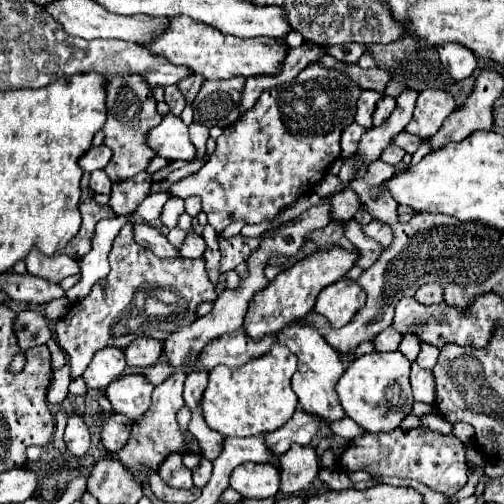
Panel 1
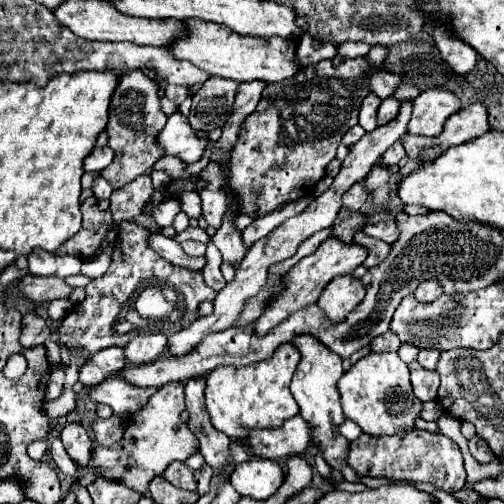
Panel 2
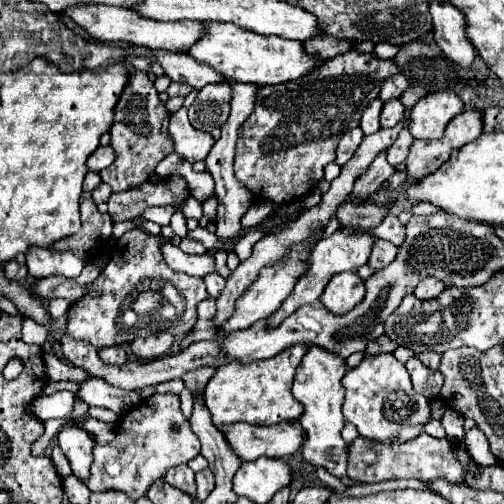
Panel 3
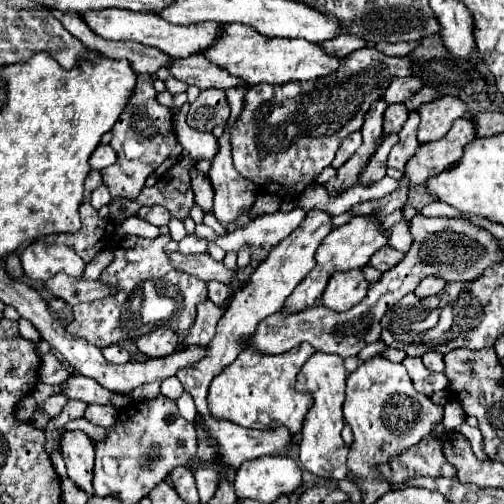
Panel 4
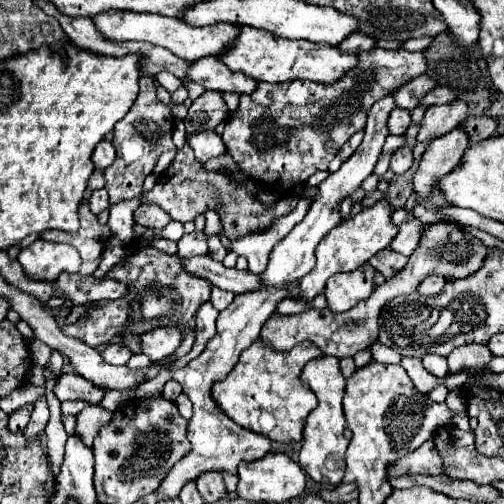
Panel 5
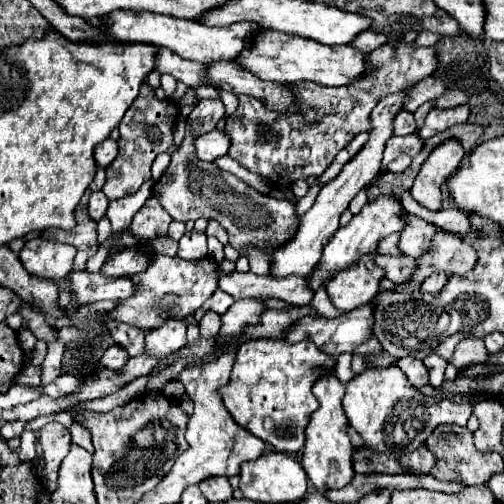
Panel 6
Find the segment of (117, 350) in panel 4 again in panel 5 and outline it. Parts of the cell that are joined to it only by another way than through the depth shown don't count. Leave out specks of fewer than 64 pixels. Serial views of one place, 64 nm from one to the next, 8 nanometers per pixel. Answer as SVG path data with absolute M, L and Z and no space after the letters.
M109 344L108 348L102 352L104 361L115 366L124 366L130 360L130 350L122 344Z

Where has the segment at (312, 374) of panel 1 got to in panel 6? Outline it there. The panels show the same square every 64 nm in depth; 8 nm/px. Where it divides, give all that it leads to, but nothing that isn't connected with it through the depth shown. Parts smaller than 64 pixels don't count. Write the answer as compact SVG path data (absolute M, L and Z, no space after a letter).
M332 374L332 376L322 376L314 388L312 388L316 400L320 402L320 408L312 414L312 420L306 428L306 444L302 450L302 466L310 478L310 482L318 490L330 490L330 488L344 488L352 476L352 444L346 434L348 420L342 410L342 398L344 398L344 384Z

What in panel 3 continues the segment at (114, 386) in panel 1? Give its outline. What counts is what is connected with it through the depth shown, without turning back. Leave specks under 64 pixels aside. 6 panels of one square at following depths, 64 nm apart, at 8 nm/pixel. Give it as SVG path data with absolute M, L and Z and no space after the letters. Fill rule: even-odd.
M90 377L80 384L78 396L89 406L102 406L112 412L126 412L130 406L136 406L142 398L132 390L112 388L110 384L104 384L104 380ZM174 379L162 384L158 384L155 387L155 391L157 393L173 393L180 395L184 388L185 386L181 379Z

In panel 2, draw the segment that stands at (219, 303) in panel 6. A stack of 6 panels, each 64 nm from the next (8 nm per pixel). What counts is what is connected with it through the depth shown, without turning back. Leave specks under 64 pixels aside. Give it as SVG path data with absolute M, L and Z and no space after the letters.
M210 242L208 244L208 250L206 250L206 266L204 266L204 272L202 272L202 276L204 276L204 280L206 280L206 284L208 286L212 286L214 288L214 292L218 292L220 288L224 288L224 284L226 284L226 280L224 280L224 276L222 276L222 272L220 272L220 264L222 264L222 256L220 256L220 250Z

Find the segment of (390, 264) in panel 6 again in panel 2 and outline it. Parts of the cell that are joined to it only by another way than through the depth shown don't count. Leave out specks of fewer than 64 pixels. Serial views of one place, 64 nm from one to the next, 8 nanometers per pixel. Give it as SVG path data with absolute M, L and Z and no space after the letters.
M358 232L358 234L354 236L354 242L358 242L358 244L362 244L362 246L368 248L368 258L366 258L366 262L364 262L366 268L372 268L372 266L382 264L382 262L388 258L390 250L392 250L392 246L390 246L388 242L382 242L382 240L378 240L378 238L370 238L370 236L366 236L364 232Z

